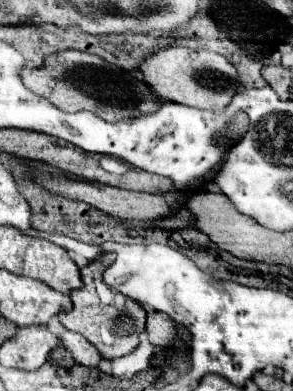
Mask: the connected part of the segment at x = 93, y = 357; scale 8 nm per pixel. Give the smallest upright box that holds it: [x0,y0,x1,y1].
[61,332,101,366]

